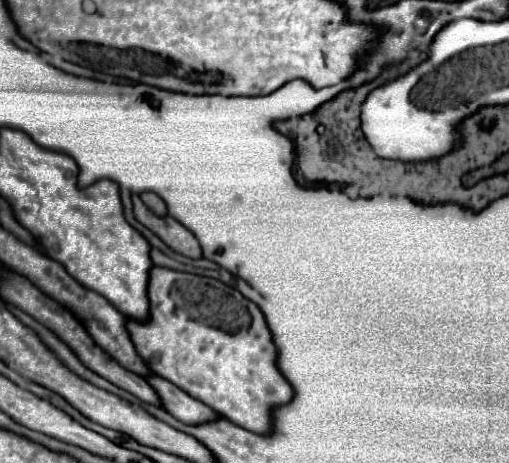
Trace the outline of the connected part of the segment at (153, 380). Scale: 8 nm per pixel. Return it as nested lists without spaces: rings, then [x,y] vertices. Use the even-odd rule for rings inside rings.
[[[147,375],[145,381],[157,393],[161,407],[167,413],[171,413],[175,419],[183,421],[183,423],[197,425],[197,423],[205,423],[205,421],[211,421],[211,419],[219,417],[219,415],[215,415],[213,409],[209,409],[201,401],[189,397],[187,393],[183,393],[181,389],[171,385],[171,381],[167,381],[167,379],[159,377],[159,375]]]

